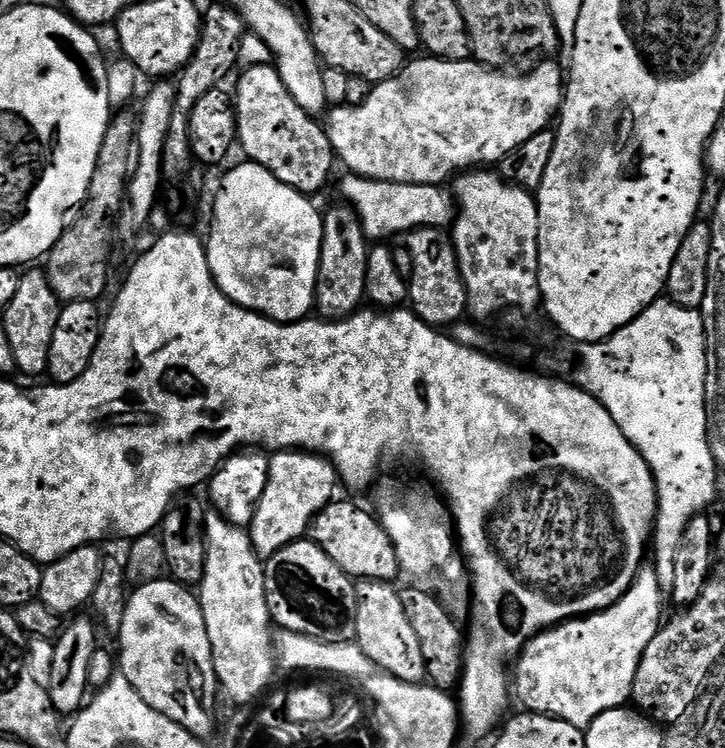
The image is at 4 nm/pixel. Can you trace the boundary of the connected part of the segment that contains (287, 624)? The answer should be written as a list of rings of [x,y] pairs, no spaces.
[[[310,538],[295,540],[264,560],[266,602],[273,621],[285,632],[297,632],[322,642],[346,644],[356,639],[356,585]]]

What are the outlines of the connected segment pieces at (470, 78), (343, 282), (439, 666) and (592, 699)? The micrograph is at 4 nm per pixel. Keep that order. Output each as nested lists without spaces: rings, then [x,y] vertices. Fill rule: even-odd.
[[[423,58],[424,60],[409,59],[404,67],[396,75],[383,80],[382,83],[375,85],[369,97],[361,104],[344,104],[336,106],[327,113],[326,131],[332,151],[336,153],[337,161],[348,167],[347,171],[353,176],[365,176],[371,180],[385,180],[386,182],[402,182],[403,184],[439,184],[445,183],[444,179],[455,177],[461,170],[472,170],[477,166],[496,166],[507,152],[522,146],[534,134],[545,131],[548,124],[553,123],[554,117],[559,113],[564,103],[564,90],[566,87],[566,76],[555,64],[555,59],[548,58],[543,62],[537,63],[533,72],[528,72],[525,76],[511,76],[508,70],[493,70],[489,65],[481,64],[475,58],[466,60],[438,60],[435,58]]]
[[[337,202],[329,212],[323,213],[324,225],[322,226],[322,250],[318,262],[318,278],[316,279],[315,311],[325,320],[345,320],[353,312],[361,311],[366,300],[366,258],[370,241],[364,235],[362,222],[356,217],[356,211],[343,202]]]
[[[419,586],[399,589],[402,606],[406,609],[406,618],[414,629],[414,635],[422,646],[422,658],[426,662],[426,677],[435,688],[452,690],[460,683],[460,674],[464,670],[465,633],[460,633],[458,625],[452,621],[453,613],[440,603],[433,593]]]
[[[644,566],[614,606],[539,632],[514,664],[514,696],[520,699],[521,709],[556,716],[585,730],[600,714],[625,707],[632,699],[634,674],[638,674],[642,654],[662,627],[660,599],[656,569]]]

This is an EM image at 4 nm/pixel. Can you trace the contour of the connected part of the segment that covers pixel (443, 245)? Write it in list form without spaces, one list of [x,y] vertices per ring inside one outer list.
[[[416,228],[407,233],[406,246],[412,263],[412,275],[407,277],[408,300],[416,316],[437,330],[447,329],[449,324],[465,319],[468,295],[451,235],[438,228]]]

